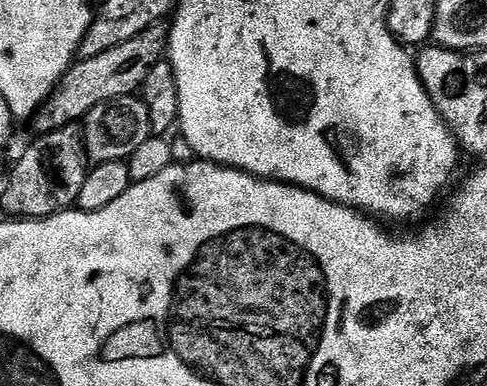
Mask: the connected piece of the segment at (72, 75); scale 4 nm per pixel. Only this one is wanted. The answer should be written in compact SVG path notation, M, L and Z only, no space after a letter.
M166 21L155 23L145 28L133 40L125 40L125 44L117 44L117 48L109 48L109 52L101 52L101 56L79 58L68 70L62 82L55 87L46 102L35 111L36 135L48 134L57 128L74 126L82 123L97 104L105 104L105 100L117 100L138 95L145 84L145 76L153 72L153 64L164 61L169 50L169 26Z

